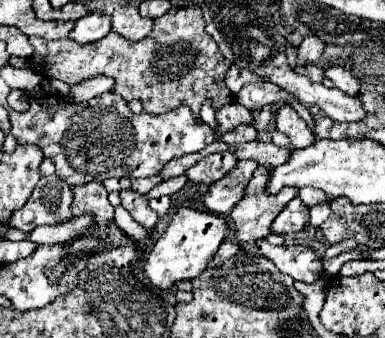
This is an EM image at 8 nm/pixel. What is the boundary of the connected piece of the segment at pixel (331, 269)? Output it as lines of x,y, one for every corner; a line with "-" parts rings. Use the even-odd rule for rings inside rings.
350,250
350,252
342,252
340,256
336,258
330,258
330,260
322,260
322,268
328,276
338,276
342,264
346,264
348,260
356,260
356,258
364,258
358,250

